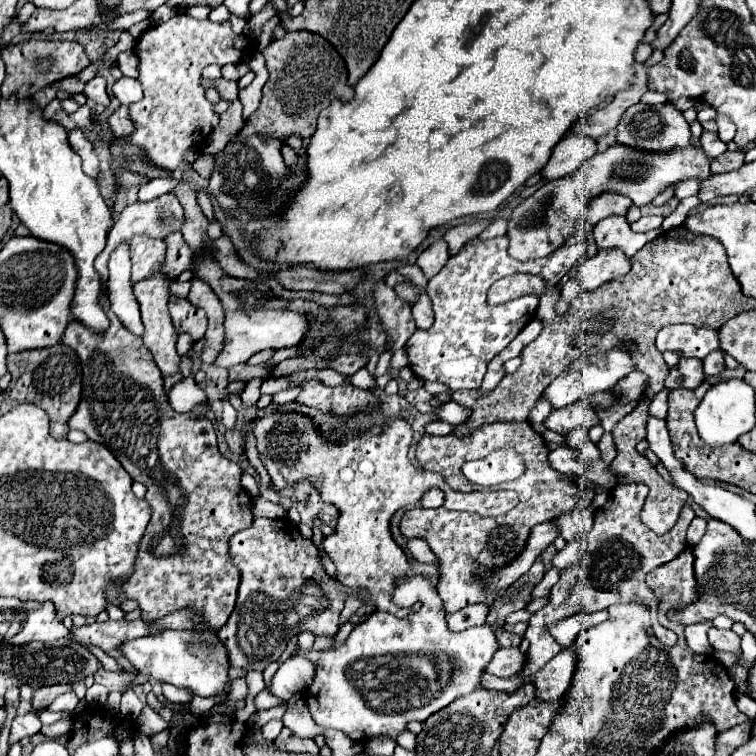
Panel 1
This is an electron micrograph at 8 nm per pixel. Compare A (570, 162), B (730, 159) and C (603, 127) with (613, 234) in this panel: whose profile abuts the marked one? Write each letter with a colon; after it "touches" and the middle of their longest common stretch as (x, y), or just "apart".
A: apart
B: apart
C: apart

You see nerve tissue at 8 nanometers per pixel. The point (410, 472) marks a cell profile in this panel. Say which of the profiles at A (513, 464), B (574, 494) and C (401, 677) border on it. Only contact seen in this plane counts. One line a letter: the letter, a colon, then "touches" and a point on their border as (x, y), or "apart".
A: touches (487, 488)
B: touches (488, 516)
C: touches (393, 591)

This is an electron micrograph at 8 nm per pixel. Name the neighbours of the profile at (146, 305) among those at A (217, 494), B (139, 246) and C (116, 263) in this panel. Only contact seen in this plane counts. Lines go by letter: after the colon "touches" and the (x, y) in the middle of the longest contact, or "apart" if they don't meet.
A: touches (152, 356)
B: touches (149, 274)
C: touches (139, 309)

